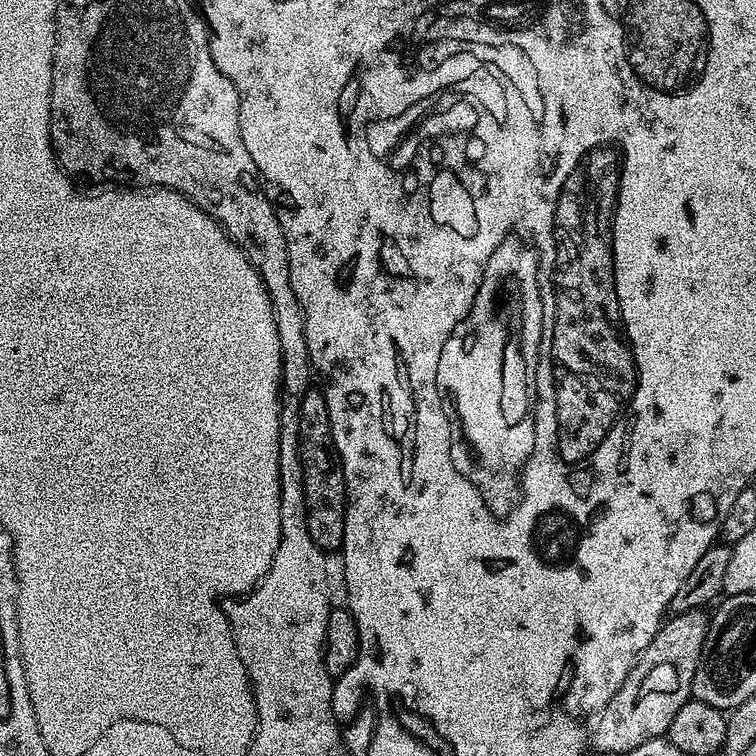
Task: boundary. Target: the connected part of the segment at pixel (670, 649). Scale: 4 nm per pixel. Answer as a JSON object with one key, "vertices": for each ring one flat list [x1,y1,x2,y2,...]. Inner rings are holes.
{"vertices":[[705,609,672,614,665,619,656,636,620,683,608,704,599,713,596,729,591,729,590,744,600,752,626,754,647,740,661,739,667,733,674,714,692,696,694,674,706,642,710,616]]}

